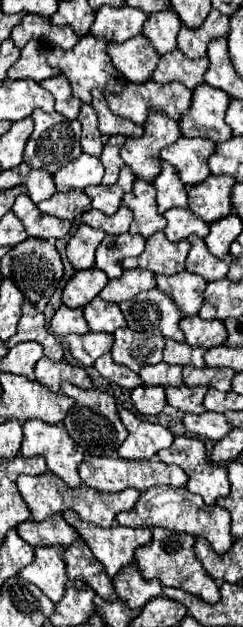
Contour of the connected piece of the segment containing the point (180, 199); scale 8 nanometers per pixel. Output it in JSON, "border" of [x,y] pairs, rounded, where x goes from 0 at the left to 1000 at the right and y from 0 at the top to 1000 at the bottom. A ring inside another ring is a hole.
{"border":[[[663,255],[663,278],[630,287],[646,300],[646,338],[679,338],[695,332],[770,332],[770,300],[737,287],[737,278],[695,258]]]}

